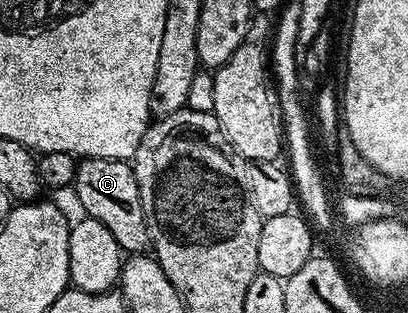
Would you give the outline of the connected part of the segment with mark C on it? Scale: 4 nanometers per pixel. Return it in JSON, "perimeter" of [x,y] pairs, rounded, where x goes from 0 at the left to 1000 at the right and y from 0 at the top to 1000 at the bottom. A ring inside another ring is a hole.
{"perimeter":[[[252,505],[201,508],[174,601],[189,610],[189,639],[208,674],[201,681],[221,703],[252,709],[252,722],[282,748],[282,773],[292,773],[299,808],[346,812],[368,789],[360,709],[341,639],[341,581],[331,581],[324,521]]]}

